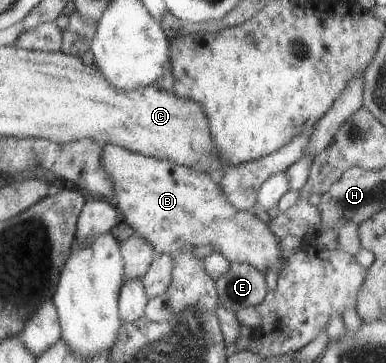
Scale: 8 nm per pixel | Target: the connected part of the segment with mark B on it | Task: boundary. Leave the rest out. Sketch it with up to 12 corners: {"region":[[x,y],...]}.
{"region":[[113,144],[111,204],[157,254],[285,261],[209,173]]}

